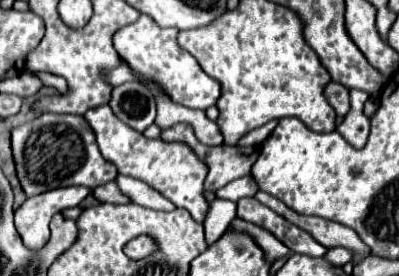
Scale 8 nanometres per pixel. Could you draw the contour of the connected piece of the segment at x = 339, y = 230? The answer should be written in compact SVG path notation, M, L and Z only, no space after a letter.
M302 215L302 229L304 231L314 231L314 239L318 243L322 243L324 247L346 247L350 251L362 251L362 257L370 255L368 245L358 237L358 233L354 233L354 229L322 219L322 217L310 217L310 215Z

